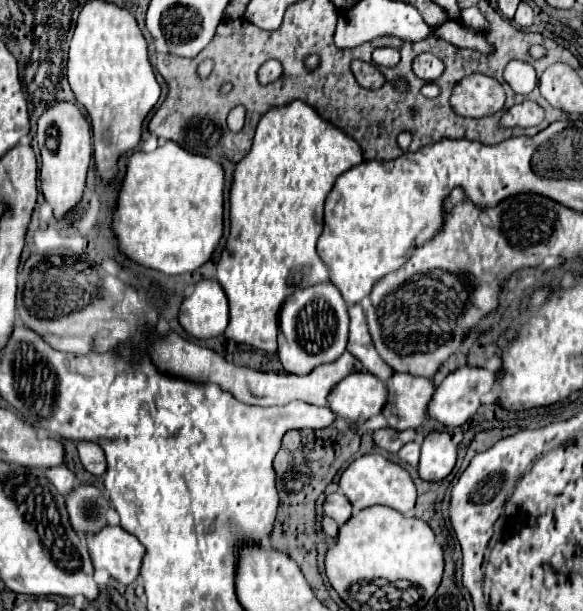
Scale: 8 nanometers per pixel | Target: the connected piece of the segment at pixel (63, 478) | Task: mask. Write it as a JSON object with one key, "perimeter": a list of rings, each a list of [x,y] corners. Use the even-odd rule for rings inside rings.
{"perimeter":[[[62,465],[60,467],[50,467],[50,469],[46,469],[46,477],[48,477],[50,483],[56,485],[56,489],[62,495],[68,495],[76,487],[76,477],[68,467],[62,467]]]}

